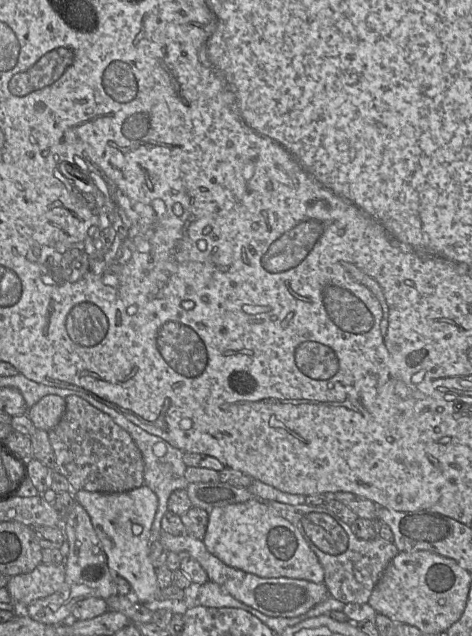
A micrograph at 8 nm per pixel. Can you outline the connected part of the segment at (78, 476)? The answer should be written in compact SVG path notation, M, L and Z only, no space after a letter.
M70 395L65 398L66 408L65 412L62 415L58 424L48 431L49 441L54 451L55 460L56 460L56 469L58 473L63 475L71 486L71 491L73 493L78 491L88 491L88 492L101 492L101 493L122 493L127 492L136 488L139 488L144 485L144 461L141 455L140 450L134 443L131 436L123 430L120 426L118 426L108 415L96 409L92 405L90 405L84 399Z

